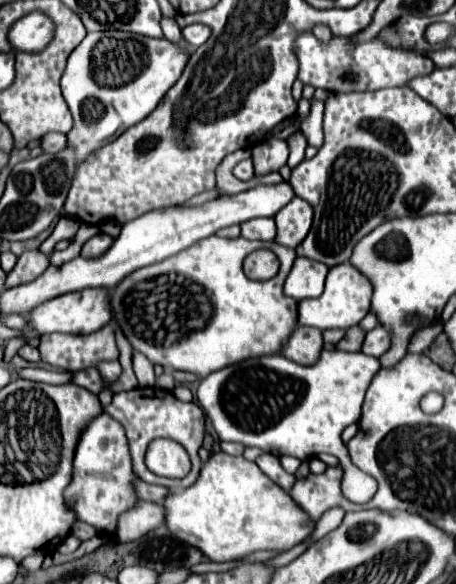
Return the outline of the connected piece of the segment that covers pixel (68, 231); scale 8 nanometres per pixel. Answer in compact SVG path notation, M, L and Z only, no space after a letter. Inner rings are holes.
M62 215L60 221L56 223L52 235L50 235L38 249L40 249L42 253L52 253L52 251L54 251L54 245L56 245L58 241L62 241L62 239L68 239L68 241L70 241L70 239L76 235L78 227L80 227L80 225L76 223L74 217L70 217L70 215Z

